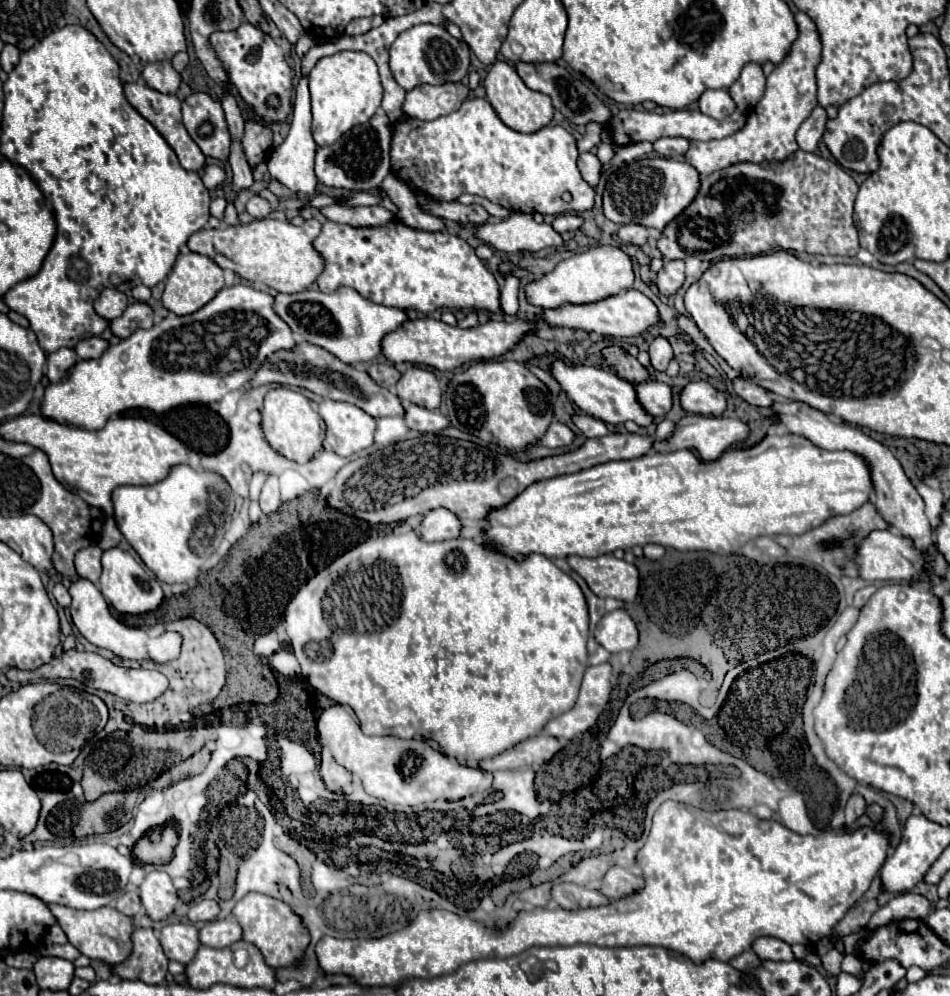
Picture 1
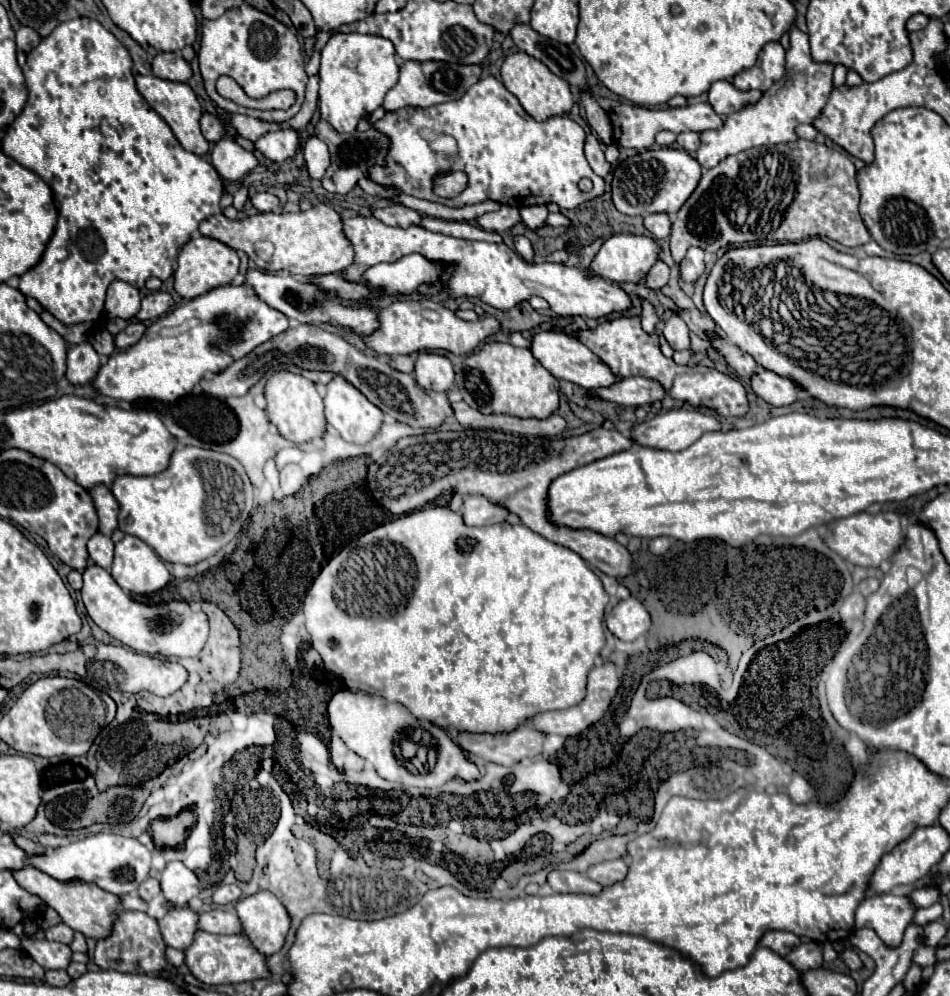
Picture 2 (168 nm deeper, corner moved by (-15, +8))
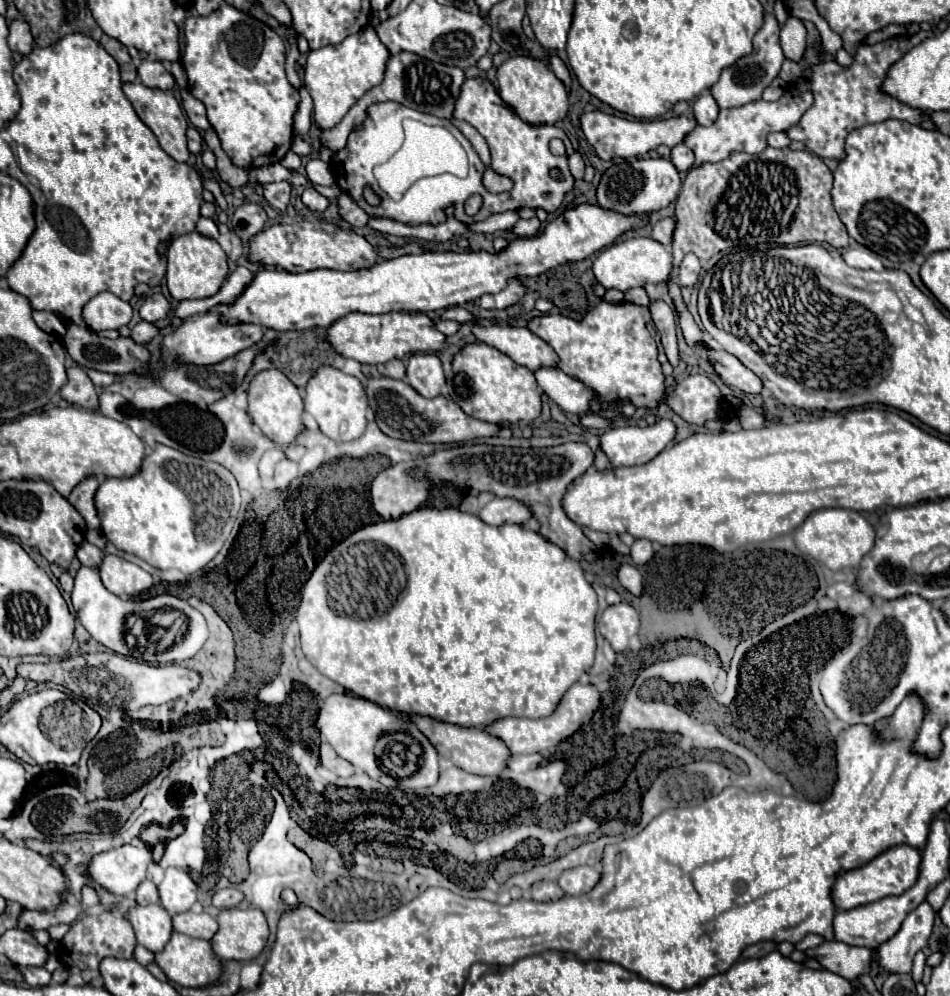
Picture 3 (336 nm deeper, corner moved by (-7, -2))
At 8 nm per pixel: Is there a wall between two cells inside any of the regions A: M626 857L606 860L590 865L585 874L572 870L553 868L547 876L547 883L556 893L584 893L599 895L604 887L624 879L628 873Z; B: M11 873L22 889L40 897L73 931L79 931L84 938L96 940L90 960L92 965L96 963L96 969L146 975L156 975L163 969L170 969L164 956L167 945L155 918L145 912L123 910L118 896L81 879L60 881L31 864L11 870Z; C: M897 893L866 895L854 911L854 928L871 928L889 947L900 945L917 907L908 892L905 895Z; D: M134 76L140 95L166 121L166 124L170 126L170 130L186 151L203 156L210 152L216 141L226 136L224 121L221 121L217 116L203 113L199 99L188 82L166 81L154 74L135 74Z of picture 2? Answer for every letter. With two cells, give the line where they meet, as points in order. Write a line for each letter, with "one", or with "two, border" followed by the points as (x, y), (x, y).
A: two, border (585, 873), (594, 880), (603, 887)
B: two, border (122, 910), (112, 920), (109, 933), (96, 940)
C: one
D: two, border (203, 113), (199, 119), (200, 132), (211, 145)

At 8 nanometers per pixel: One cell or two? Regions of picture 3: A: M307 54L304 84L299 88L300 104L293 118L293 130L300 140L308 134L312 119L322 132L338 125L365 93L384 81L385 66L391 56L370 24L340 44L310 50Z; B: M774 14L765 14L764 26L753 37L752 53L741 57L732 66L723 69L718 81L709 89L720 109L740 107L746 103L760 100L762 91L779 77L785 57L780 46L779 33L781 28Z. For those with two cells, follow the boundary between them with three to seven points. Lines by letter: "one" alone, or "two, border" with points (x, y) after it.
A: two, border (303, 84), (312, 100), (312, 118)
B: one

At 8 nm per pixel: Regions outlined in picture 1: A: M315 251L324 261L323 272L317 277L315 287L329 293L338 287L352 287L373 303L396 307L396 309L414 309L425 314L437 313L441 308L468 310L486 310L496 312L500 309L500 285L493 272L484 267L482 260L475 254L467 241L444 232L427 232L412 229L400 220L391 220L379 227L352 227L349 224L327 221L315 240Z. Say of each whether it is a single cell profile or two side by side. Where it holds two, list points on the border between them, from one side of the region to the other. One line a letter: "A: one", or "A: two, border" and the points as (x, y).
A: one

